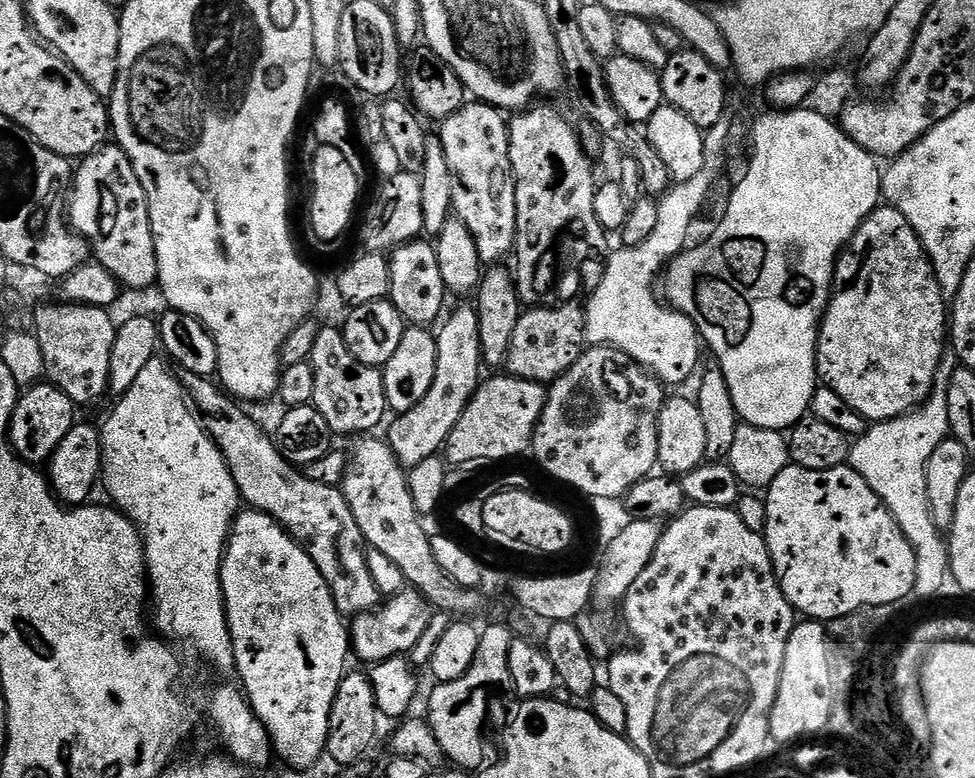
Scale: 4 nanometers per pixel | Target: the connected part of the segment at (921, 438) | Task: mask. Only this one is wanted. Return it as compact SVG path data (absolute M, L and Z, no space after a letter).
M945 355L944 361L940 363L940 369L936 375L936 386L932 390L931 396L924 401L918 408L913 408L904 416L899 416L893 420L882 420L873 423L863 436L853 443L852 454L850 457L850 467L882 498L882 502L890 510L890 514L898 522L902 534L910 542L914 550L916 559L916 590L915 595L936 596L944 588L944 583L949 583L950 573L948 570L948 545L942 535L942 529L934 522L930 514L930 498L926 494L926 466L930 462L930 454L938 450L938 442L949 439L952 427L950 426L950 414L948 413L948 383L958 366L955 355Z

